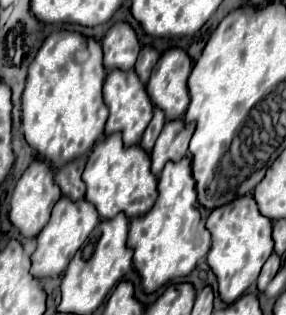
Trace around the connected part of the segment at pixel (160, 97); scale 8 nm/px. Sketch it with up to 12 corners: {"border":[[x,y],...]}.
{"border":[[166,51],[146,91],[166,121],[182,119],[190,95],[192,61]]}

